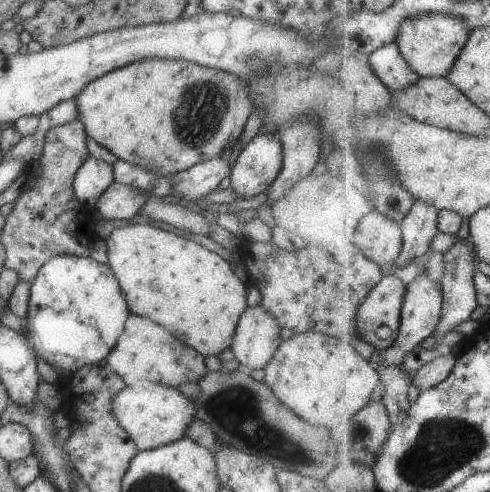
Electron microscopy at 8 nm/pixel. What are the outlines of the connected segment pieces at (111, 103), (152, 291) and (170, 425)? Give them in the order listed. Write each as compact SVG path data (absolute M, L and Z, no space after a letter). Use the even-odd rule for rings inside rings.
M154 58L129 63L89 81L75 99L86 136L115 158L159 177L170 176L213 157L226 156L237 144L247 116L253 110L243 80L183 59Z
M151 223L113 229L105 242L108 265L130 313L166 328L169 334L202 357L218 356L230 346L239 315L246 307L246 284L233 273L232 265L191 239L151 226Z
M146 380L134 386L125 385L113 397L112 413L139 451L154 449L183 438L189 423L196 416L194 401L178 389Z

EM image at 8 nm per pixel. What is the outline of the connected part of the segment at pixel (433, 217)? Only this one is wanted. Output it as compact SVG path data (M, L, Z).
M421 201L415 203L412 212L401 222L404 236L401 254L389 264L389 267L384 268L385 270L391 271L403 267L405 262L417 256L423 256L429 250L431 242L440 232L438 212L438 208L433 205L427 205Z

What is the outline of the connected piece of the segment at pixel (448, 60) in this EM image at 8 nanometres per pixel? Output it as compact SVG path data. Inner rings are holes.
M443 13L420 14L401 23L401 30L396 43L407 62L421 77L447 77L461 51L468 44L472 30L465 19L457 15Z

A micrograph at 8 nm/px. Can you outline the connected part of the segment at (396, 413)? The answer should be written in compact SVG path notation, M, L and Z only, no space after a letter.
M388 367L379 371L381 380L385 384L384 391L380 399L386 404L390 422L393 425L402 423L406 418L406 413L411 406L409 402L409 386L411 379L401 370L401 367Z

